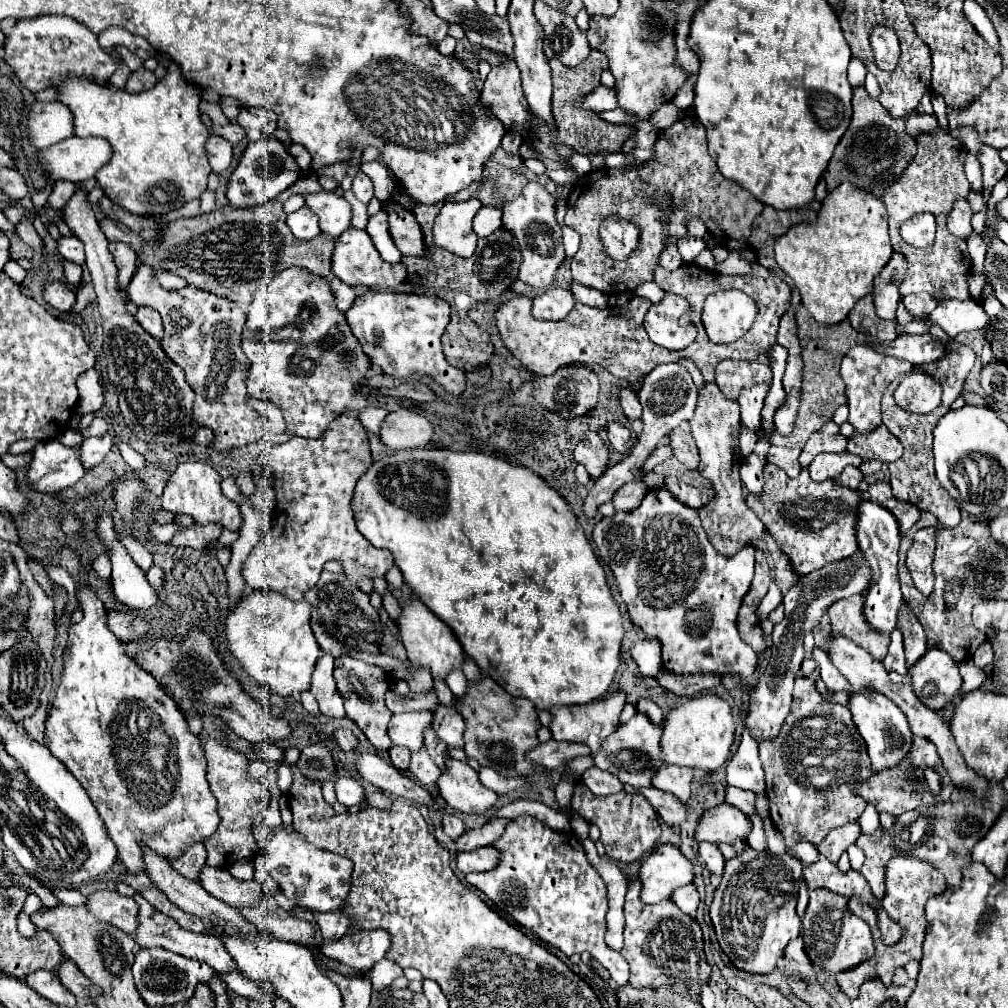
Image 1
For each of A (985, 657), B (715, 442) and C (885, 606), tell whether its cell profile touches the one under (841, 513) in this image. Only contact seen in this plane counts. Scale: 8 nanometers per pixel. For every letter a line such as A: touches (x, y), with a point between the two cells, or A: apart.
A: apart
B: touches (754, 513)
C: touches (856, 523)

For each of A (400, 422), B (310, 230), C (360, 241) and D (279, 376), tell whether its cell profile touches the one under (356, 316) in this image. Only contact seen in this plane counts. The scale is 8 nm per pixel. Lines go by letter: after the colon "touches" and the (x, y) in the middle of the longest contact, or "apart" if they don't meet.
A: apart
B: apart
C: touches (371, 287)
D: touches (358, 341)

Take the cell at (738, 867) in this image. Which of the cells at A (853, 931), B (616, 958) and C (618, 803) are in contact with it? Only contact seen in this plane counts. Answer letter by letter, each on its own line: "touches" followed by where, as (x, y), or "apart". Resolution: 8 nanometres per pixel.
A: touches (801, 926)
B: apart
C: apart

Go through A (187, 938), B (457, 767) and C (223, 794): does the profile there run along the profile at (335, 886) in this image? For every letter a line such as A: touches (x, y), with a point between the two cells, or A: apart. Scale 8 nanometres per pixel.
A: apart
B: apart
C: touches (255, 839)

